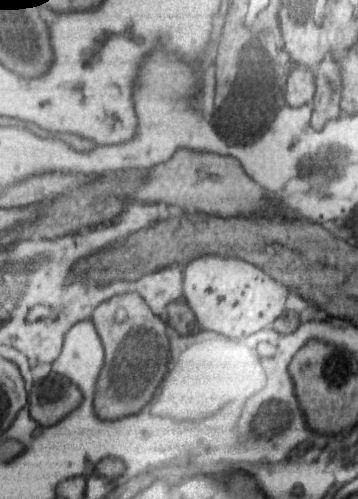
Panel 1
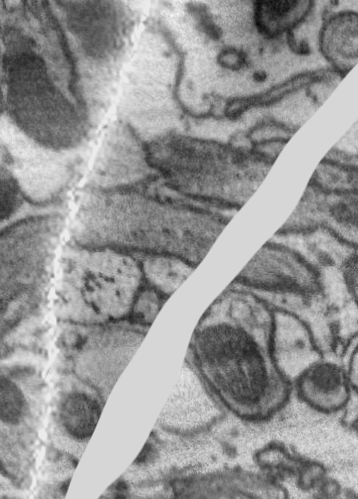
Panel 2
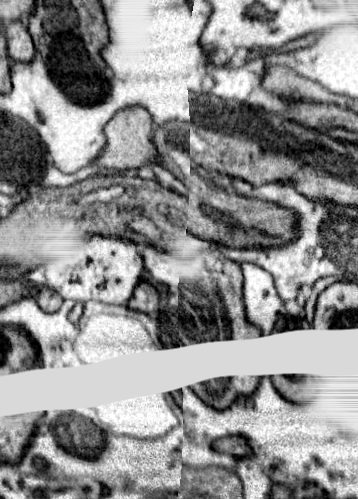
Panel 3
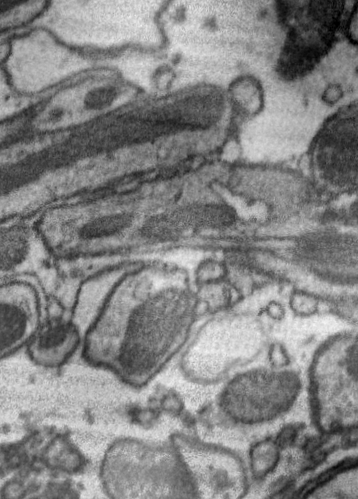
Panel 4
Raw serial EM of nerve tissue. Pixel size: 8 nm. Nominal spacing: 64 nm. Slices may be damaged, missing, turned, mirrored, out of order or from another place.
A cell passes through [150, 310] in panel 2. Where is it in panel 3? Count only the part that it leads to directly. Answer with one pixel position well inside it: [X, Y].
[145, 299]

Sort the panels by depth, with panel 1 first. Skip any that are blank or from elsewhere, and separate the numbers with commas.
1, 2, 3, 4

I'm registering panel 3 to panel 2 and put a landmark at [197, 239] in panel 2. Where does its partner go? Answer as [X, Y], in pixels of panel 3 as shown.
[207, 210]

